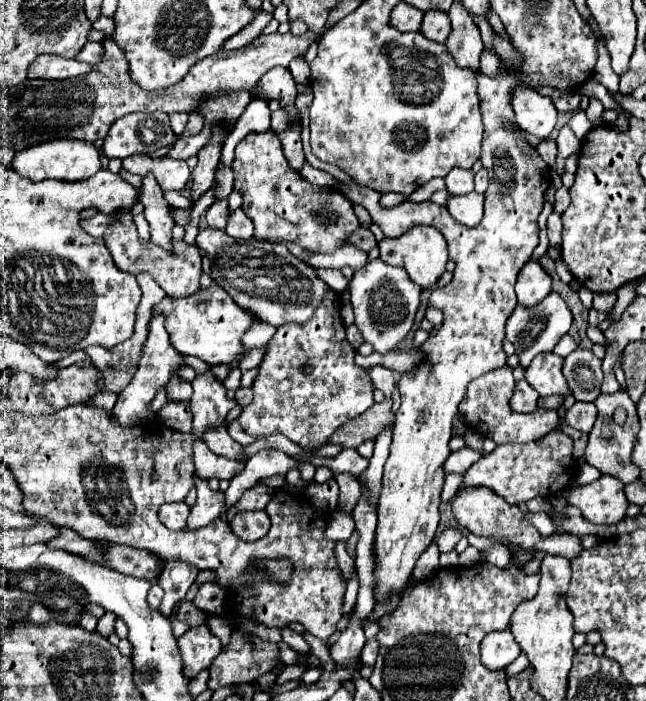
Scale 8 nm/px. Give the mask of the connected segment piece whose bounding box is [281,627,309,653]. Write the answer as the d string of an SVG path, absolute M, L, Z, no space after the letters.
M283 627L283 629L281 629L281 637L283 637L283 641L285 641L291 649L295 649L295 651L299 651L299 653L309 653L309 645L305 643L305 639L303 639L299 633L291 631L289 627Z

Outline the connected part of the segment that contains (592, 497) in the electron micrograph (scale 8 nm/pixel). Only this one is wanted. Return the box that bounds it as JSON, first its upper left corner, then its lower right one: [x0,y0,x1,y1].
[569,475,629,525]

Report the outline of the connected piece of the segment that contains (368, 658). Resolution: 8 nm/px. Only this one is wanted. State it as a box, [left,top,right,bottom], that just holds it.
[361,639,379,665]

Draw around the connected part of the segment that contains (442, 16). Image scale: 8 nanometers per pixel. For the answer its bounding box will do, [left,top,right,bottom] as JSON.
[421,9,449,43]

